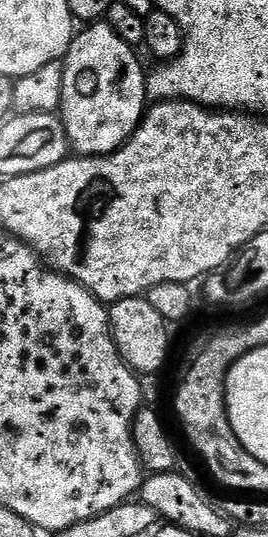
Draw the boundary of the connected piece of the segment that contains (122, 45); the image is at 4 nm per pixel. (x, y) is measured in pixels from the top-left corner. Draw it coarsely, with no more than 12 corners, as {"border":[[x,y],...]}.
{"border":[[107,22],[73,35],[61,102],[71,151],[136,133],[146,71]]}

